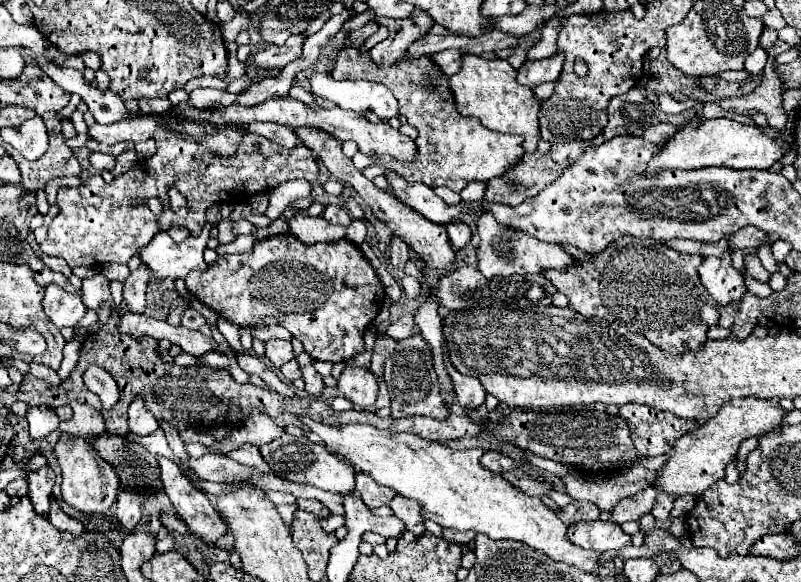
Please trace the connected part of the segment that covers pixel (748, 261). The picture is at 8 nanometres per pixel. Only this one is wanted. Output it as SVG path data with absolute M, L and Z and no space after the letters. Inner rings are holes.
M746 254L744 257L744 264L751 277L756 277L756 279L760 279L760 281L764 281L764 283L768 283L768 275L770 275L770 273L762 267L762 263L760 263L760 259L756 257L756 254Z

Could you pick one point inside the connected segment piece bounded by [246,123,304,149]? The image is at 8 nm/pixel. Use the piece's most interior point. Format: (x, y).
(282, 134)

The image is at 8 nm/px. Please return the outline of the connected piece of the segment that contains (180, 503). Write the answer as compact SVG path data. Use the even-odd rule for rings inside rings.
M158 457L158 465L164 491L192 533L206 543L214 543L218 537L222 537L226 533L226 523L212 509L208 497L188 481L178 463L168 457Z

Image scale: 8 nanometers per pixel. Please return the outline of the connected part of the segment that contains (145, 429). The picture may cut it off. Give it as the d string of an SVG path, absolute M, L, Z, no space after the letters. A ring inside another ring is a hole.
M134 399L132 405L128 407L128 431L136 433L136 435L150 435L158 429L158 421L154 419L152 413L148 413L148 409L144 407L142 399Z

